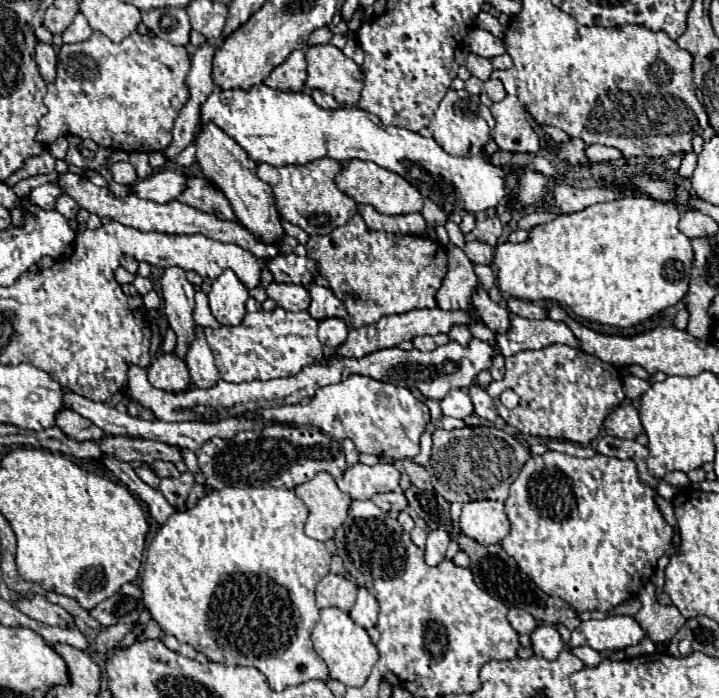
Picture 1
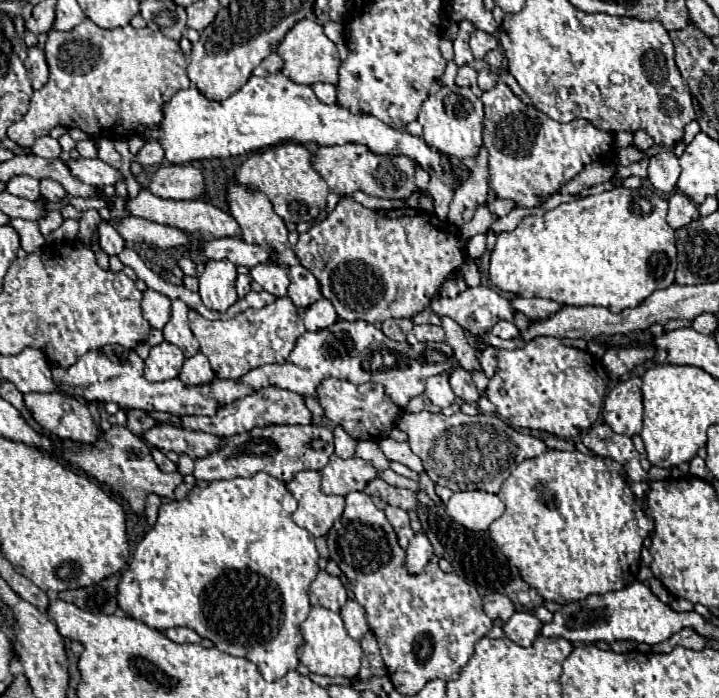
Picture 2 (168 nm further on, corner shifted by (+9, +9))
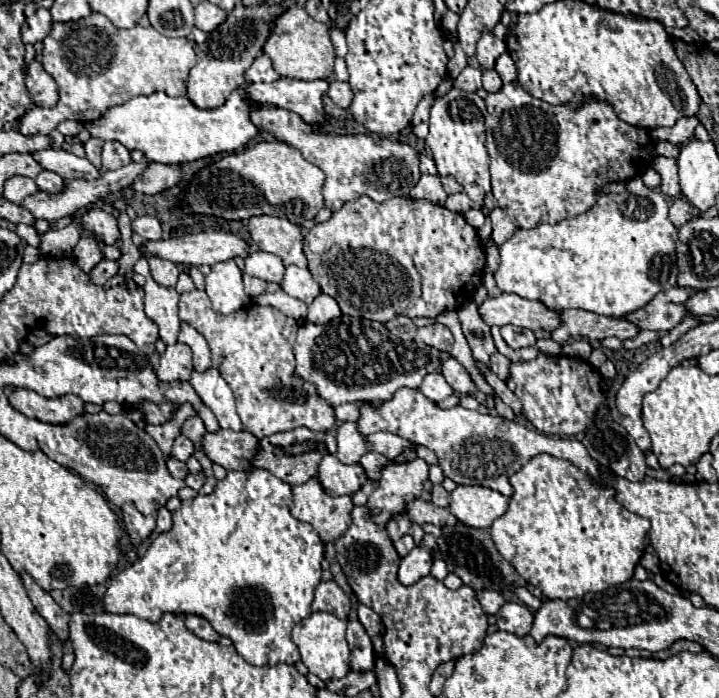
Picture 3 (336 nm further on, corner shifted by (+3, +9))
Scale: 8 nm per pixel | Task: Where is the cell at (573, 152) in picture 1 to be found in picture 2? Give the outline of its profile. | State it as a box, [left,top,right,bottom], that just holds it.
[484,82,616,208]

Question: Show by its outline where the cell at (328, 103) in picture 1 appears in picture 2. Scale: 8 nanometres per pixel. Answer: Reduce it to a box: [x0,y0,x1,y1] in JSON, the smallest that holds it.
[312,84,336,104]

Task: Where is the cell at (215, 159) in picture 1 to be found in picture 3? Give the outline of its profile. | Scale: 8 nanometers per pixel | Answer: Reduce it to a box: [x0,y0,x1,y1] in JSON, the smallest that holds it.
[248,214,306,268]

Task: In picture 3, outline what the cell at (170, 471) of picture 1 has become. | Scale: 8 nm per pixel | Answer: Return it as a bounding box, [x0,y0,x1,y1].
[168,456,188,478]

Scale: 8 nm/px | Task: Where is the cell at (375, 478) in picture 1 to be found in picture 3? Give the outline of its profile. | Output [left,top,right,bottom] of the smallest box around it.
[318,454,368,496]

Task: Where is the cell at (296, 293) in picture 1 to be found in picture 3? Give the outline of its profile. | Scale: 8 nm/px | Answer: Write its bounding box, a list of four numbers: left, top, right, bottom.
[244,250,286,284]

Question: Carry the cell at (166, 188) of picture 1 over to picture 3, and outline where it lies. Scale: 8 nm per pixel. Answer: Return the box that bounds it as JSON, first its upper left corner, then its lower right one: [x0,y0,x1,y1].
[34,150,102,180]

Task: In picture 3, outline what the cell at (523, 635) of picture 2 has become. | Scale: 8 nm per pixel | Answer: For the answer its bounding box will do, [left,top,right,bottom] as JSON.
[496,602,534,636]

